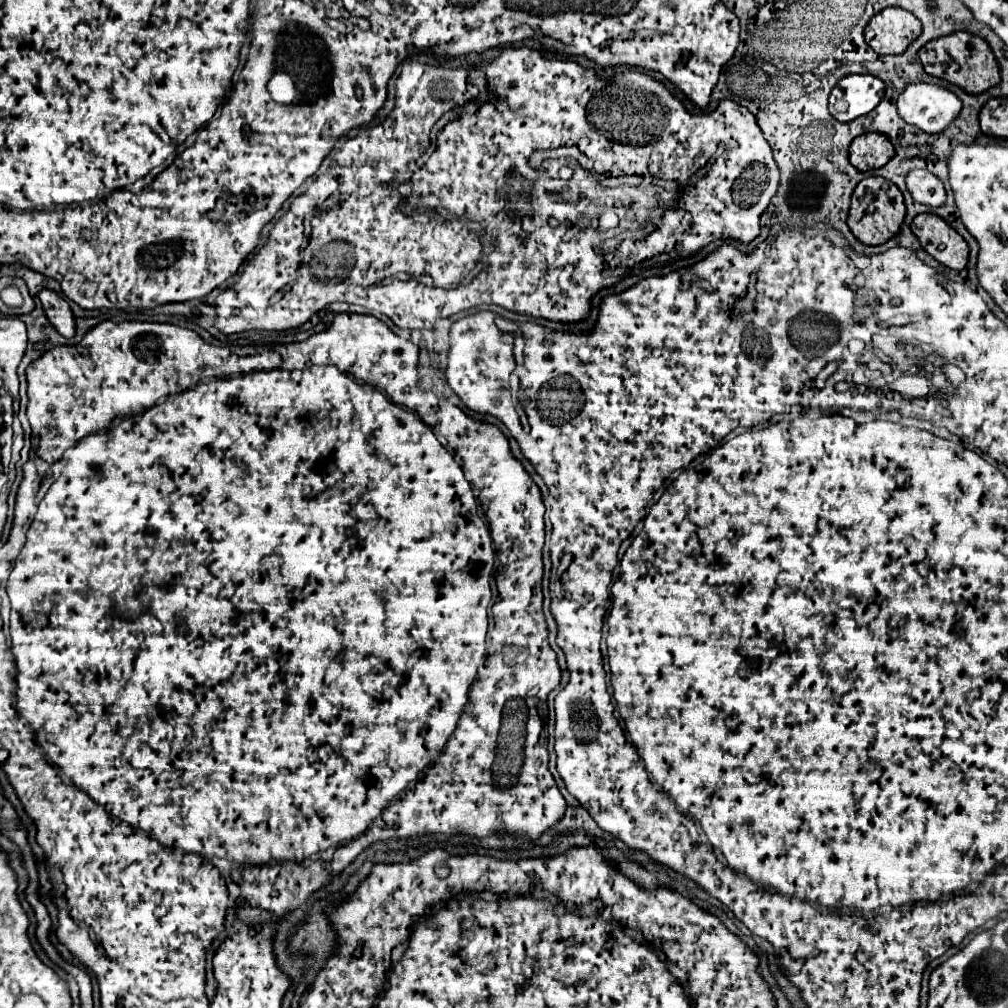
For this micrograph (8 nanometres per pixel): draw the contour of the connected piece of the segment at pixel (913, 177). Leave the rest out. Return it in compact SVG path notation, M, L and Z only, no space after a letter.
M915 169L915 171L909 171L905 181L907 181L907 189L909 189L911 197L917 203L923 203L931 209L937 209L945 203L947 195L945 195L943 181L937 179L933 173L923 171L923 169Z

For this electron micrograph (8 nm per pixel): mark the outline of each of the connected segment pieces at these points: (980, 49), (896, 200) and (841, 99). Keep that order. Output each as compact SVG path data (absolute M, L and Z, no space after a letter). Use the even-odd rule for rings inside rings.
M955 31L951 35L929 41L919 51L919 59L929 75L945 79L945 81L961 87L965 93L985 93L987 89L995 87L1001 79L997 59L995 59L991 47L987 45L987 41L977 35L969 35L967 31Z
M867 177L863 179L851 197L851 211L849 211L849 229L853 231L853 235L865 243L865 245L881 245L885 241L889 241L891 237L895 237L903 225L905 219L905 201L901 191L897 189L897 185L889 183L883 177ZM887 183L889 189L883 189L883 185Z
M847 75L843 77L829 95L829 113L849 123L861 115L871 113L883 99L885 85L873 75Z

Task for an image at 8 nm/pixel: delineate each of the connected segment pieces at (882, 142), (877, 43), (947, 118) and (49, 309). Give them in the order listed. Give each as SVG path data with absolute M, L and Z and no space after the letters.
M865 133L851 143L849 161L859 171L879 169L889 163L895 155L895 149L887 135L883 133Z
M897 7L877 13L865 27L865 41L879 55L901 55L921 35L921 21Z
M913 83L897 99L899 115L925 133L945 131L961 113L961 101L939 85Z
M43 289L39 293L39 299L41 299L43 311L49 317L51 325L63 337L73 337L75 335L75 321L73 321L73 313L71 313L67 301L59 293L55 293L51 289Z

